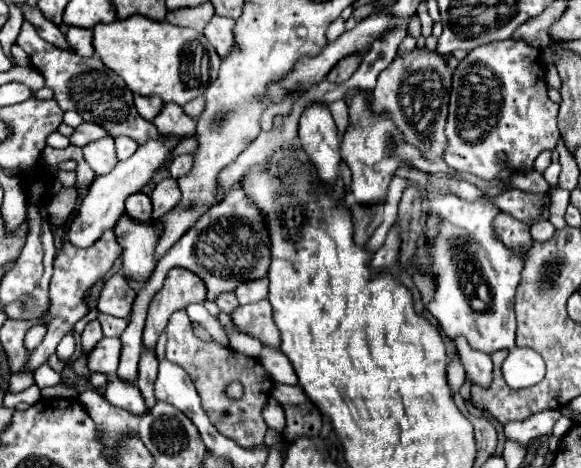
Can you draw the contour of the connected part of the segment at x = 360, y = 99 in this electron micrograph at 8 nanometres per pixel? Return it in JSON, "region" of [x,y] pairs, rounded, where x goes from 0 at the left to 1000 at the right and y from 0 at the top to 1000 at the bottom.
{"region":[[[613,203],[606,212],[606,224],[602,224],[602,271],[599,271],[596,288],[589,293],[585,323],[589,323],[589,340],[599,348],[599,357],[606,365],[606,417],[613,421],[613,429],[620,438],[633,438],[633,434],[637,438],[651,438],[651,434],[664,429],[671,382],[675,382],[678,365],[685,361],[685,353],[692,344],[702,344],[713,357],[730,357],[730,365],[737,365],[737,370],[764,365],[764,370],[771,370],[778,378],[792,378],[792,382],[812,391],[830,406],[859,397],[857,382],[836,387],[807,370],[790,370],[781,365],[781,361],[771,361],[771,353],[764,353],[764,344],[740,348],[737,340],[730,340],[716,314],[709,314],[709,310],[692,301],[692,284],[675,267],[675,259],[668,250],[637,241],[633,216],[630,216],[627,203]]]}

